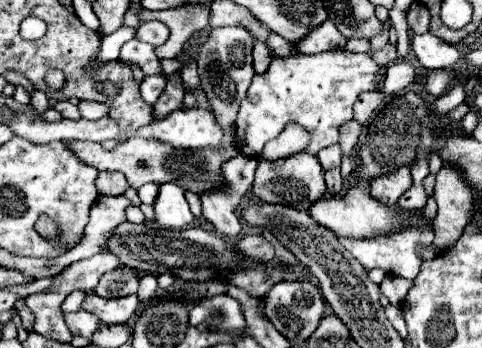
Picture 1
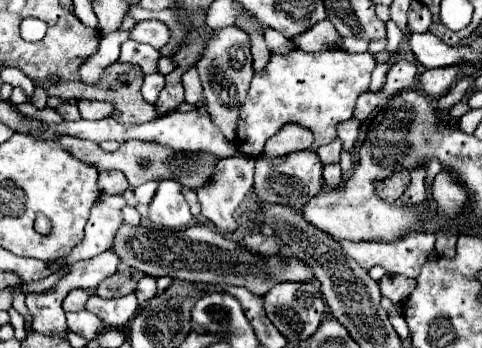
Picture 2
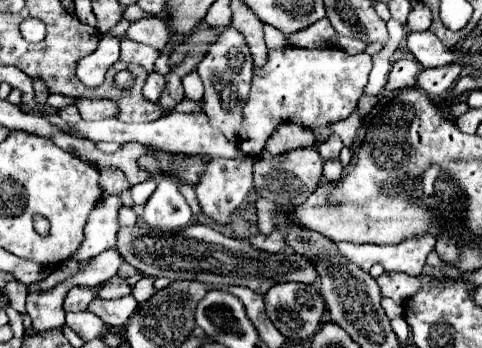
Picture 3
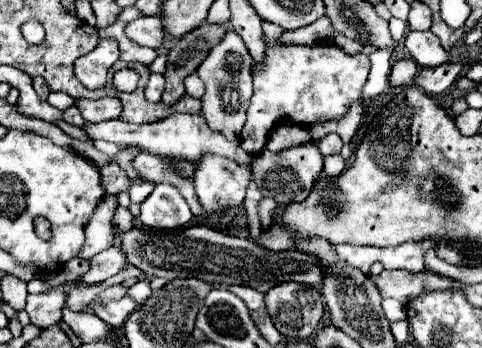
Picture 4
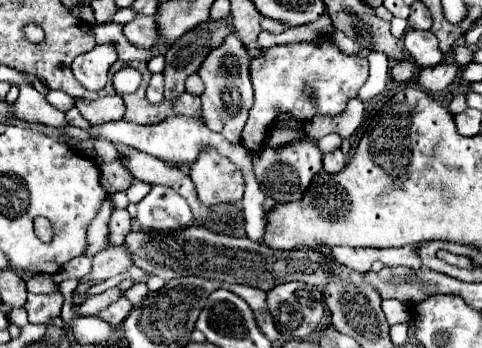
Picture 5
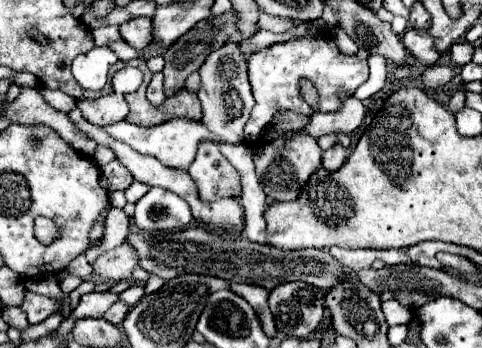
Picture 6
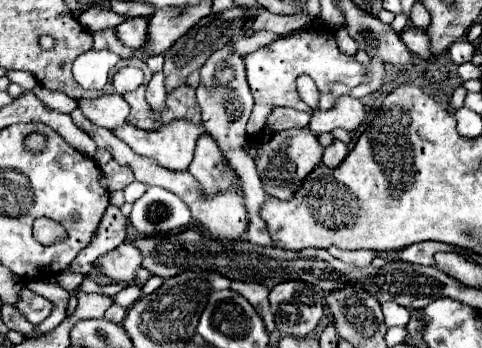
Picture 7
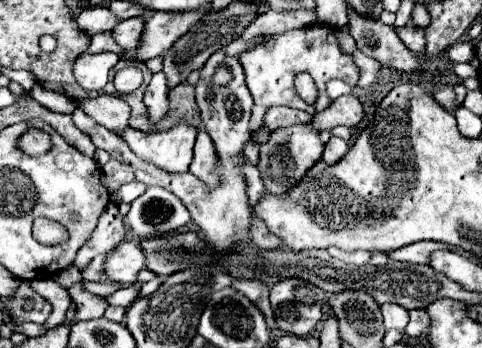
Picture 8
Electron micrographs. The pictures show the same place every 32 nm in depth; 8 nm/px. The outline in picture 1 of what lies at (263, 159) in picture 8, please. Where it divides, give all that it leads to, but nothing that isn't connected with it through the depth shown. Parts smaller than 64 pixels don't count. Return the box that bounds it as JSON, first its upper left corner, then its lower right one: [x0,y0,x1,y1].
[252,152,326,210]

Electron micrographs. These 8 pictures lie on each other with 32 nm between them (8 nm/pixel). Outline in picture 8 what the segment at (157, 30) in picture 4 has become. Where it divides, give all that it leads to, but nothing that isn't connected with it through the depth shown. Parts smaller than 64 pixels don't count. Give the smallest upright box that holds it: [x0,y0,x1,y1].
[112,18,144,50]

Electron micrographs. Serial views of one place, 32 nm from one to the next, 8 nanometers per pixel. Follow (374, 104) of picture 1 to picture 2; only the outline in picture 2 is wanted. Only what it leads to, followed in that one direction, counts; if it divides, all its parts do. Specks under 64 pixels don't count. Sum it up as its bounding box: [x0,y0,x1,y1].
[354,91,386,123]

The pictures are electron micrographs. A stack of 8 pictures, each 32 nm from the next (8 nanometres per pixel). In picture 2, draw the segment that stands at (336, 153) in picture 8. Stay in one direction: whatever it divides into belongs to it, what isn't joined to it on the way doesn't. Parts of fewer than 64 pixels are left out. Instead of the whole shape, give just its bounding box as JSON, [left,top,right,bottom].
[324,164,342,186]

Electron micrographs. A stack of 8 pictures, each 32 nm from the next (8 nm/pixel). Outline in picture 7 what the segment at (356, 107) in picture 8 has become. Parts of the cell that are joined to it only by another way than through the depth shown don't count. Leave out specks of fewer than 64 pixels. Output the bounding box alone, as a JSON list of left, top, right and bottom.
[308,96,364,134]

